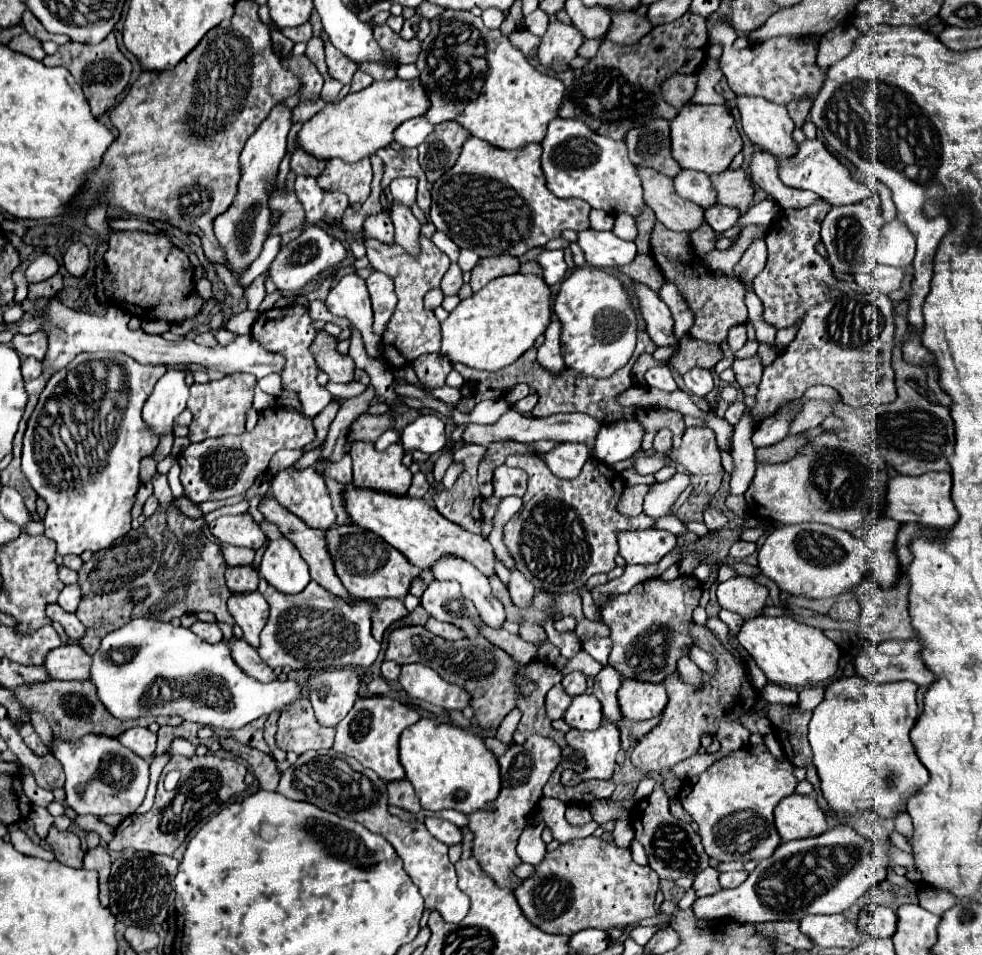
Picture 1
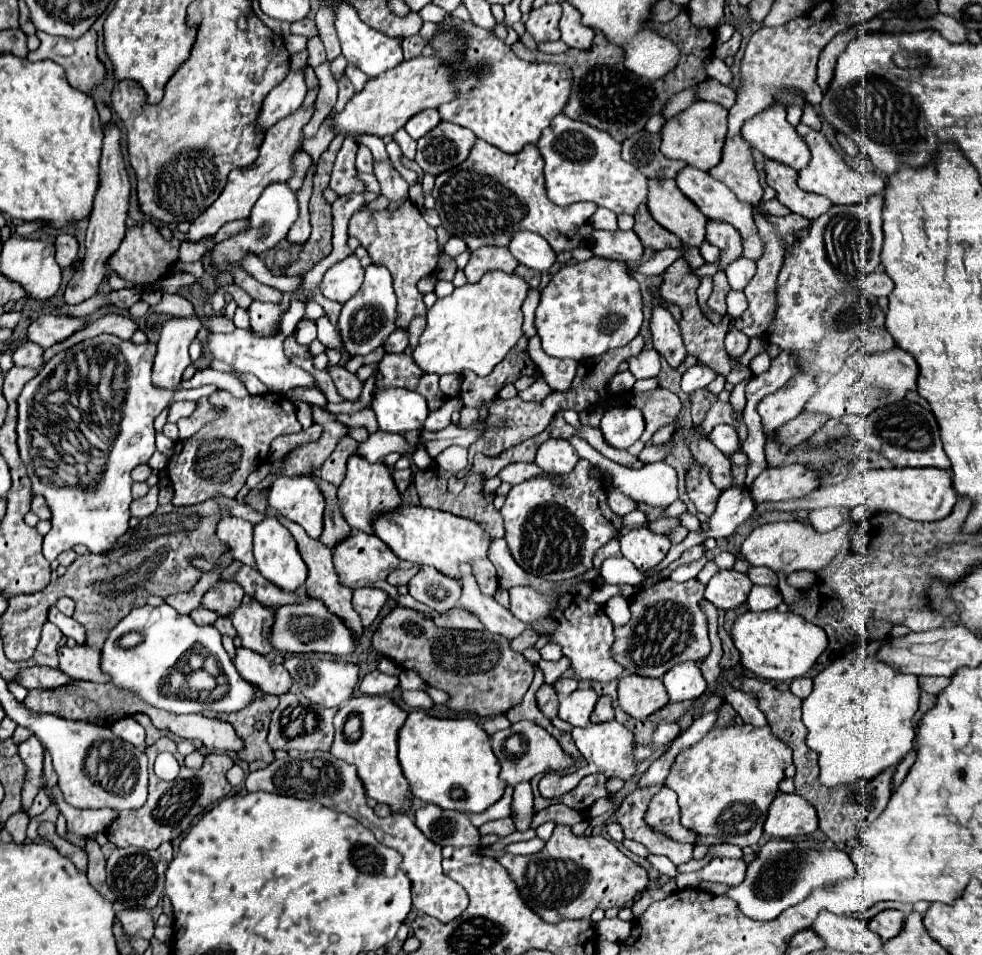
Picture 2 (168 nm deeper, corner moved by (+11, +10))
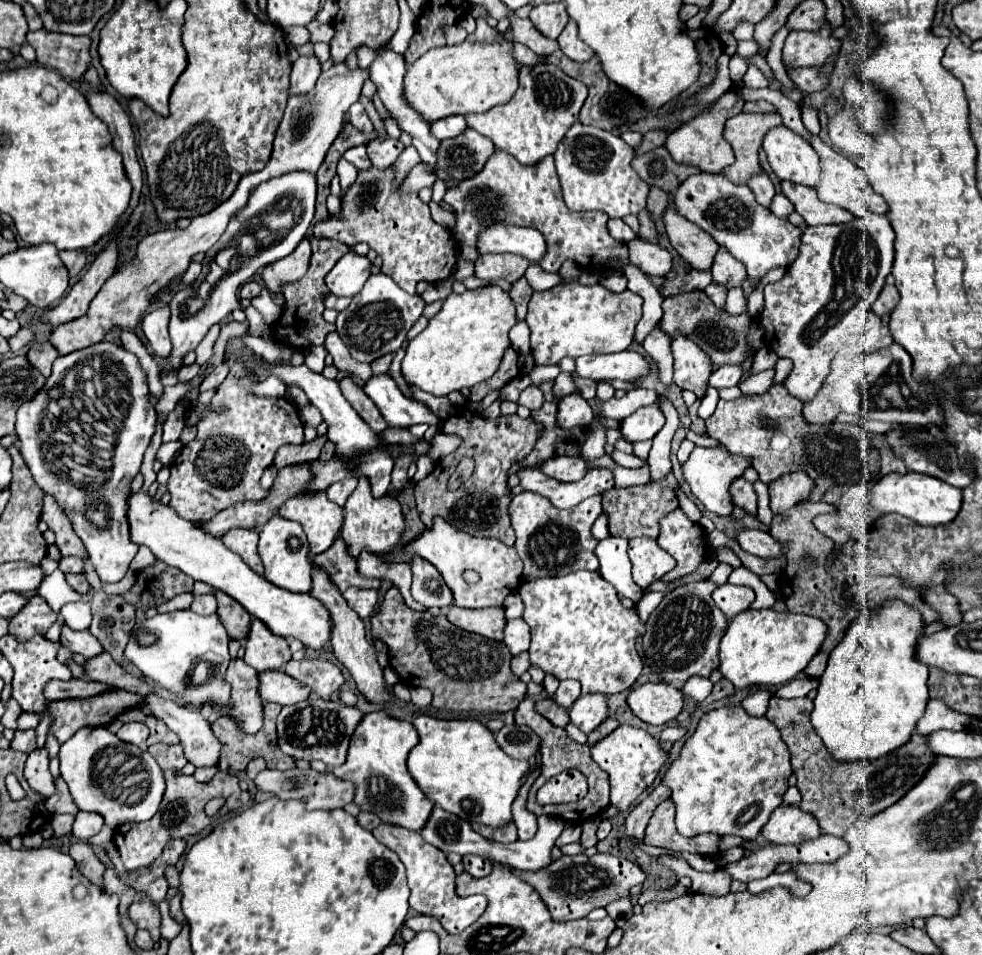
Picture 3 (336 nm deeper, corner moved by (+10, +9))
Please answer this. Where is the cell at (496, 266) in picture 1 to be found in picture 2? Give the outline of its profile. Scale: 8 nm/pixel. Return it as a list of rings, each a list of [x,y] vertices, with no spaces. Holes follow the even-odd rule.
[[[484,246],[484,248],[474,250],[470,254],[470,260],[468,260],[466,268],[464,268],[464,274],[466,274],[468,282],[476,282],[490,270],[514,272],[516,266],[518,266],[518,262],[516,262],[516,258],[512,256],[512,252],[508,248]]]

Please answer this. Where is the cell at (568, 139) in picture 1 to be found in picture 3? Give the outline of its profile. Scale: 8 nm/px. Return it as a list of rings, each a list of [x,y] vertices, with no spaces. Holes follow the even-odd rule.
[[[575,123],[559,143],[555,157],[563,199],[571,211],[603,211],[611,219],[639,213],[645,207],[649,185],[633,171],[633,149],[617,135]]]

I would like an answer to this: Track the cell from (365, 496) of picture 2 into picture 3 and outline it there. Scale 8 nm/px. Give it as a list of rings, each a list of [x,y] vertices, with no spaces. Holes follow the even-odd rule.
[[[365,477],[359,479],[359,485],[353,491],[353,495],[349,497],[343,511],[345,511],[345,523],[343,523],[343,529],[341,529],[341,537],[343,537],[351,557],[359,557],[361,551],[369,551],[369,553],[375,553],[375,555],[391,553],[399,545],[399,539],[405,531],[401,505],[399,505],[397,499],[393,499],[389,495],[375,499],[371,495],[371,485],[367,483]]]

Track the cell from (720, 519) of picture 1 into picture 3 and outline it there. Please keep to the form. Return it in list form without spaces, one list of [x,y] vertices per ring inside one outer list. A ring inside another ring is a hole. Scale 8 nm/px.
[[[719,443],[717,447],[695,447],[689,461],[681,469],[683,469],[683,477],[691,485],[693,495],[703,503],[703,507],[707,511],[717,513],[717,515],[731,515],[735,505],[729,495],[729,483],[733,479],[743,477],[743,471],[747,467],[751,467],[749,459],[745,459],[743,455],[733,455],[733,453],[725,451],[725,445]]]

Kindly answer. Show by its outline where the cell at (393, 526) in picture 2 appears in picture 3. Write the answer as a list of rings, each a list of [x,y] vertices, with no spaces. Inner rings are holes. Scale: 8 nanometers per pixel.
[[[441,517],[435,519],[433,529],[425,531],[423,535],[419,535],[419,539],[411,541],[405,547],[405,553],[419,555],[437,567],[447,587],[453,591],[457,607],[503,607],[505,597],[519,589],[523,583],[523,561],[519,559],[515,547],[507,547],[499,539],[479,539],[469,533],[463,533]],[[469,573],[475,573],[477,577],[467,579]]]

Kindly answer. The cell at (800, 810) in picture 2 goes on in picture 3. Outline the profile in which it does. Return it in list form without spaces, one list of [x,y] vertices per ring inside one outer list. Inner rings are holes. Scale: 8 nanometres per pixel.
[[[779,805],[767,825],[763,827],[763,837],[775,845],[795,845],[809,839],[817,839],[821,835],[819,823],[813,815],[801,811],[795,805]]]

